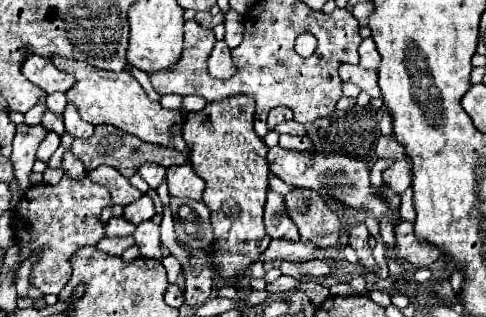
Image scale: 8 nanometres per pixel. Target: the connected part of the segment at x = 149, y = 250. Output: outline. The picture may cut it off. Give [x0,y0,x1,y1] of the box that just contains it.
[132,221,162,259]

